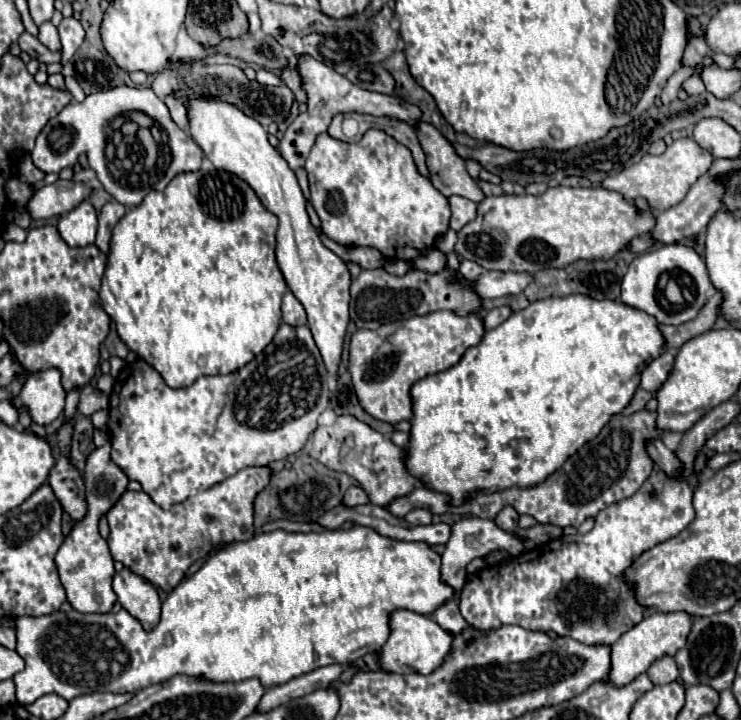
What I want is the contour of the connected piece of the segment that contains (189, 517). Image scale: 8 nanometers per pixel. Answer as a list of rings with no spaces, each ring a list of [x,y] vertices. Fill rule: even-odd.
[[[265,466],[245,468],[167,510],[157,506],[145,492],[123,492],[107,512],[111,528],[107,542],[113,560],[171,592],[183,580],[187,568],[219,542],[241,542],[255,536],[253,500],[267,486],[269,474]]]

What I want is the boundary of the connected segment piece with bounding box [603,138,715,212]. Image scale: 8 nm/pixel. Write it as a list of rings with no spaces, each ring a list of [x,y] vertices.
[[[679,138],[661,156],[643,156],[639,164],[633,164],[625,168],[625,172],[619,172],[617,176],[609,176],[603,180],[603,186],[607,190],[615,190],[623,194],[627,200],[635,200],[637,196],[647,198],[653,212],[663,212],[665,208],[671,208],[679,204],[687,190],[697,182],[699,176],[703,176],[709,166],[715,162],[713,154],[703,150],[693,138]]]

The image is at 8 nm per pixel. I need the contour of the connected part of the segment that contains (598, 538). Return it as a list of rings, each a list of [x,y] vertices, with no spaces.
[[[657,472],[629,500],[619,500],[617,504],[603,508],[595,516],[595,528],[591,532],[561,536],[557,544],[553,540],[509,558],[507,562],[485,566],[483,570],[471,574],[461,590],[461,616],[477,630],[495,630],[505,624],[517,624],[527,630],[553,630],[559,636],[569,636],[589,646],[611,646],[647,614],[647,606],[639,604],[635,588],[627,584],[625,570],[645,550],[675,538],[685,528],[689,528],[693,520],[693,490],[687,486],[687,482],[679,482],[665,476],[665,472]]]

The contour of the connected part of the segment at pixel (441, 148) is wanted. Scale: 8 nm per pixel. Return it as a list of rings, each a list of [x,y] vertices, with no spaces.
[[[423,120],[413,124],[417,138],[425,150],[427,166],[433,186],[445,196],[463,196],[473,202],[483,202],[485,194],[479,184],[467,174],[465,162],[453,152],[451,144],[439,134],[439,130]]]

